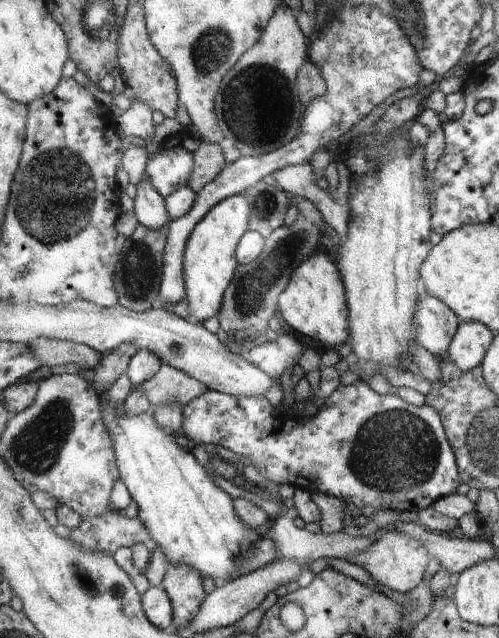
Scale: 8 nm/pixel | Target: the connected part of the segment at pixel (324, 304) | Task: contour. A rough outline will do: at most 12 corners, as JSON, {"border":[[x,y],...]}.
{"border":[[322,251],[278,308],[291,330],[338,350],[350,336],[344,278]]}

